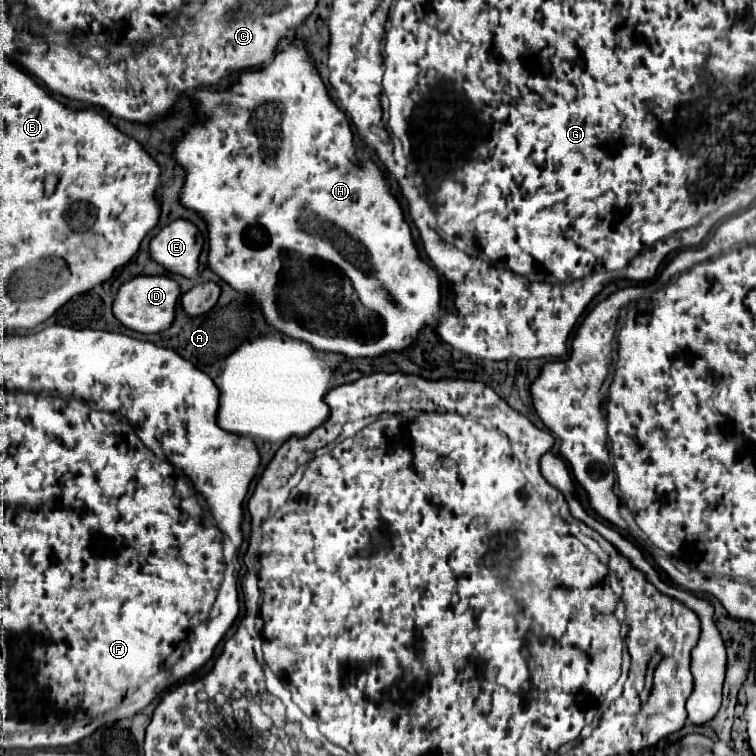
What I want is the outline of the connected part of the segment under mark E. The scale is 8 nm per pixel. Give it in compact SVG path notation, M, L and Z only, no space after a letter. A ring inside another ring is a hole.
M175 220L151 240L151 258L169 272L195 278L203 252L203 238L199 242L199 234L201 232L193 222Z

